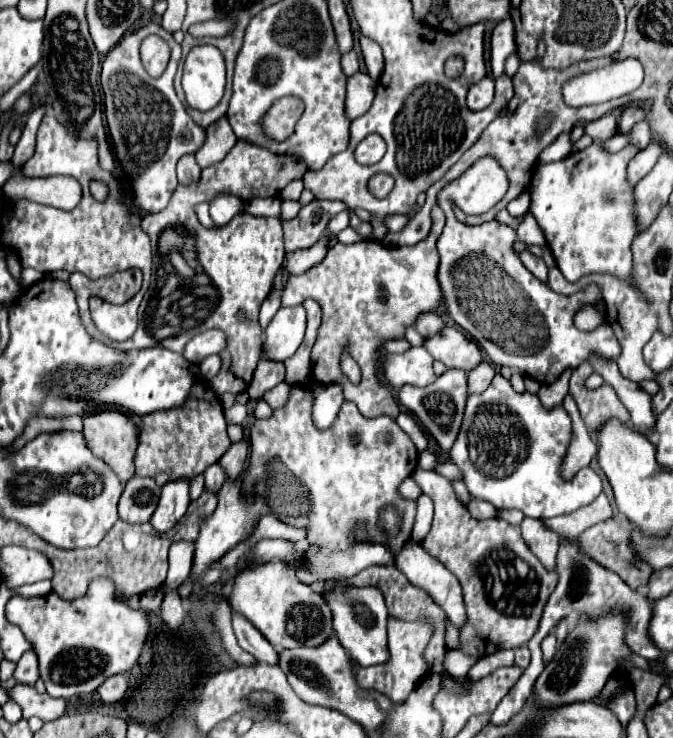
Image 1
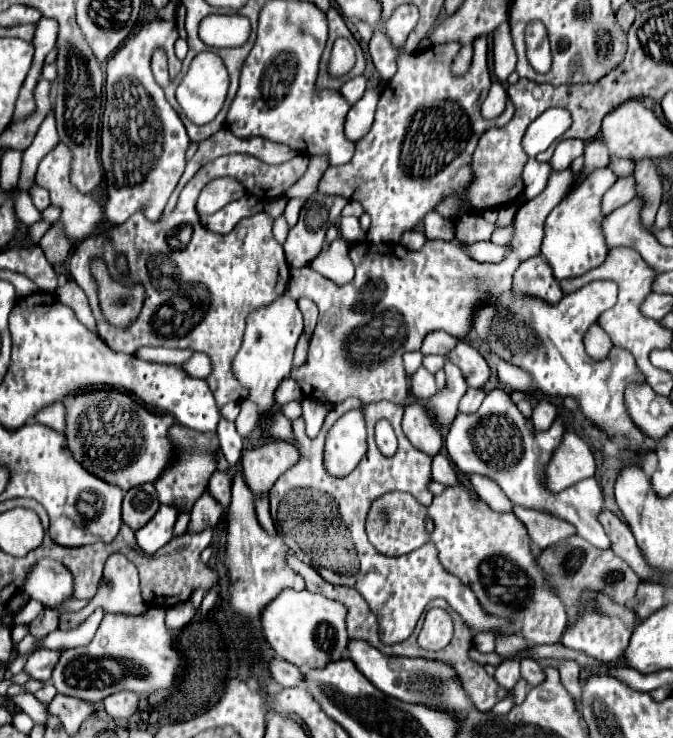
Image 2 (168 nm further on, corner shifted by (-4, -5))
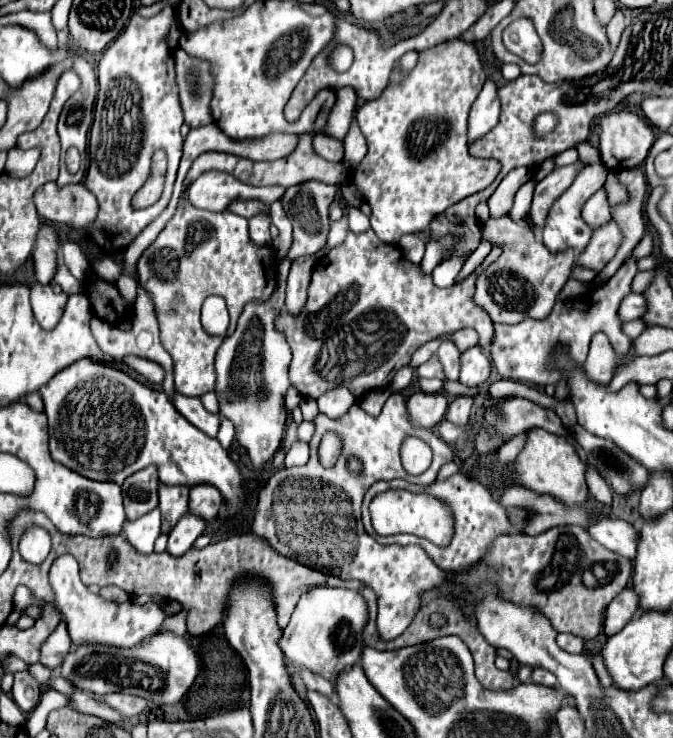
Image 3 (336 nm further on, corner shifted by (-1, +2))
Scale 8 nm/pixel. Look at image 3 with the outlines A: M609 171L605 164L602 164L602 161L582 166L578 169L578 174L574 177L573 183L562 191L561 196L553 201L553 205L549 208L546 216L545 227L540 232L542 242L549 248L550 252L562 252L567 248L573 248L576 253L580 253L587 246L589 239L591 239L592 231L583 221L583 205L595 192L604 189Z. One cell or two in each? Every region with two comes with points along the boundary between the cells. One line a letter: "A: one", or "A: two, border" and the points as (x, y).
A: one

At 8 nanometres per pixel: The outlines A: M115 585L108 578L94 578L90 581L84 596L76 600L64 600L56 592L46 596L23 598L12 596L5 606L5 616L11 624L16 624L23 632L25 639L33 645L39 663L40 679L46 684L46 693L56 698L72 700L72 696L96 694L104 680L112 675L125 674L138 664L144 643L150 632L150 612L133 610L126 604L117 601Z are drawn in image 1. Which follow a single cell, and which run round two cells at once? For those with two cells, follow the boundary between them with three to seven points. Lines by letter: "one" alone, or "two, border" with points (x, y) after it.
A: one

